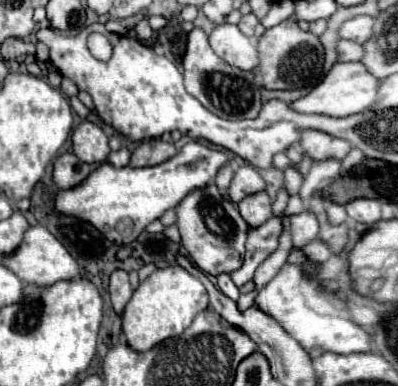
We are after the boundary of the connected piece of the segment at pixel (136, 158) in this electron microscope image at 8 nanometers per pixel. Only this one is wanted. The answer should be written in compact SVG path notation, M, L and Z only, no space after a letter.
M148 139L142 141L130 157L130 167L148 167L158 165L170 159L176 153L176 147L172 143L164 143L162 139Z

